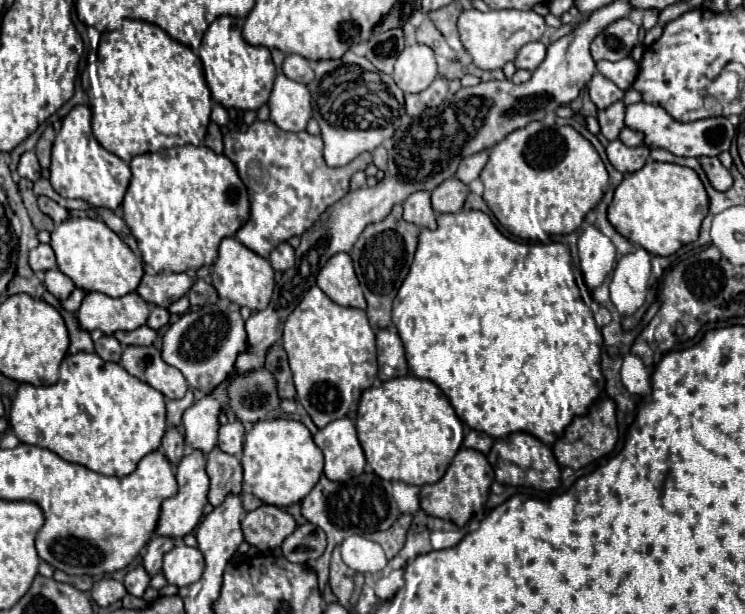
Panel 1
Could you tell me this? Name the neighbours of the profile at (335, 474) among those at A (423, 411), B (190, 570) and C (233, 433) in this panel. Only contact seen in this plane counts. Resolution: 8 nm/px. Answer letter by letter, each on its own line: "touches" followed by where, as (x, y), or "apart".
A: touches (360, 444)
B: apart
C: apart

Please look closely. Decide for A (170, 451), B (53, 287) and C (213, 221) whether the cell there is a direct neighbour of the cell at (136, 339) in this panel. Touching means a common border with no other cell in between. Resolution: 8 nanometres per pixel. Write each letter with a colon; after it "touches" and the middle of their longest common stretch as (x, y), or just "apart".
A: apart
B: apart
C: apart

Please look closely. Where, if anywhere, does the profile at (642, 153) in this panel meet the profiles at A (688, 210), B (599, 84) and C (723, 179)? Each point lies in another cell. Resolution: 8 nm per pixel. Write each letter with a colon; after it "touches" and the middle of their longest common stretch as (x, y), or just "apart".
A: touches (637, 169)
B: apart
C: apart

